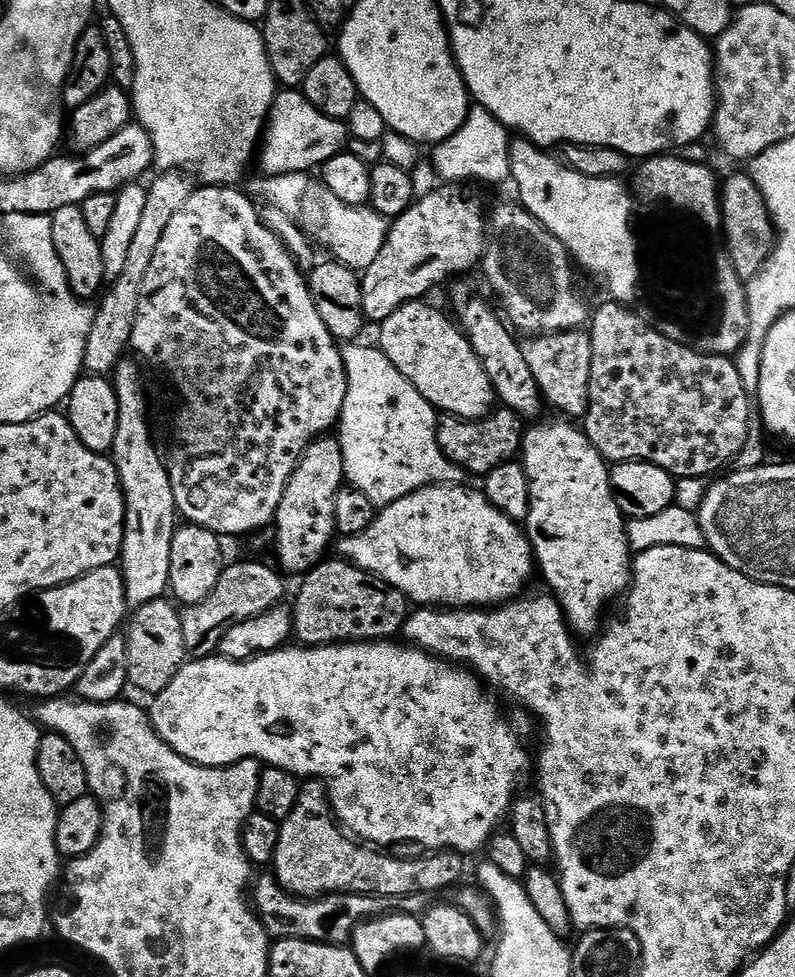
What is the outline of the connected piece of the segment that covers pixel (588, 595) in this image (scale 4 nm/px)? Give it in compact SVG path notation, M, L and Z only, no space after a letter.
M541 419L533 423L524 434L522 463L530 482L530 514L526 521L526 531L528 540L532 543L535 567L539 575L540 572L544 575L544 580L548 583L547 591L560 603L569 629L577 637L592 638L601 631L608 603L615 596L623 597L628 585L632 583L634 553L628 546L626 517L612 493L612 483L608 477L609 465L583 431L577 425L576 428L572 425L575 423L559 419Z

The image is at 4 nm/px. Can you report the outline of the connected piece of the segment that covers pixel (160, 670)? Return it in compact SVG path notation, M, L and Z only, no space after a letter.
M161 598L135 609L127 621L126 670L128 671L128 682L133 689L136 687L140 692L149 692L149 697L154 698L159 692L166 690L166 686L174 682L178 670L186 663L188 651L182 634L180 613L181 609L171 599Z

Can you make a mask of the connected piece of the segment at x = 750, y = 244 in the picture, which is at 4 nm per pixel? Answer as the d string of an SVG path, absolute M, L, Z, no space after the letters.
M747 171L736 172L728 181L723 181L720 205L724 215L722 236L724 240L728 239L726 248L732 257L732 264L741 280L753 280L776 247L776 230L772 227L772 216L768 213L766 202Z

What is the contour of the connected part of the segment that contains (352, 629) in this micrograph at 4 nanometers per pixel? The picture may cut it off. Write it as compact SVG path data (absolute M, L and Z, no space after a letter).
M325 558L300 584L292 609L292 631L301 645L334 644L395 637L410 615L410 601L380 576L362 570L347 558Z

